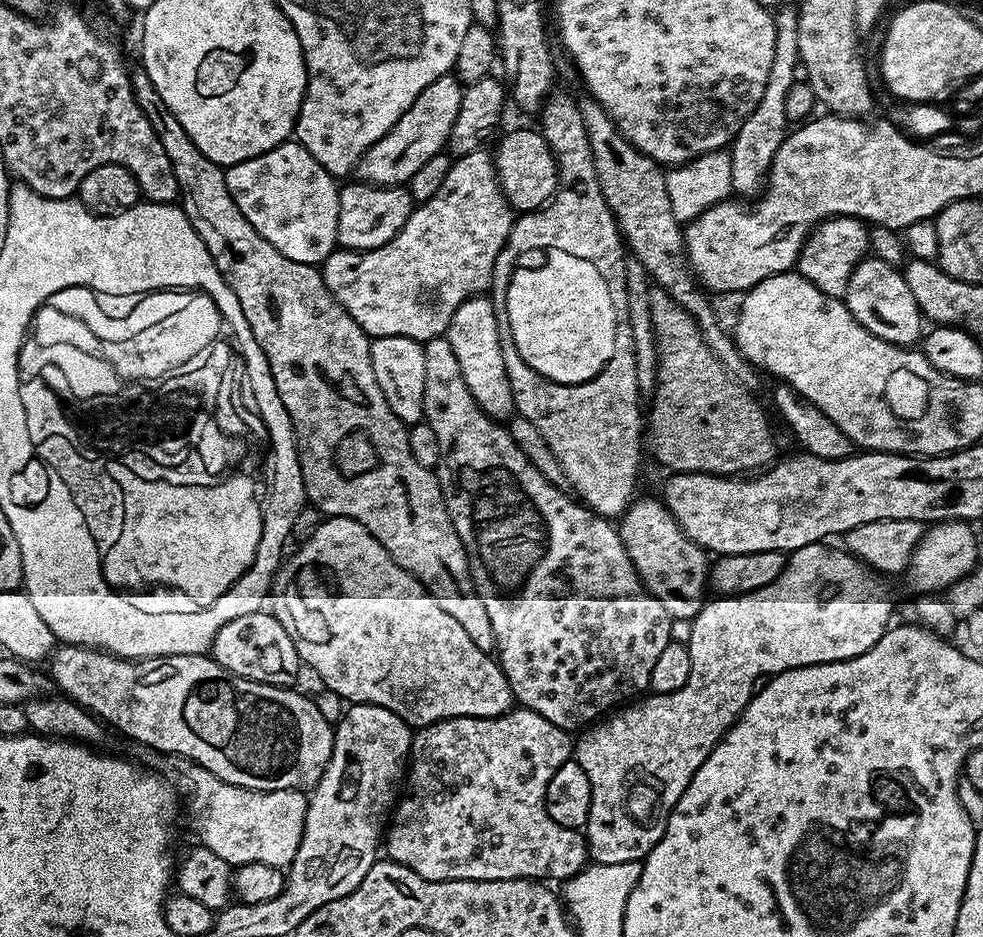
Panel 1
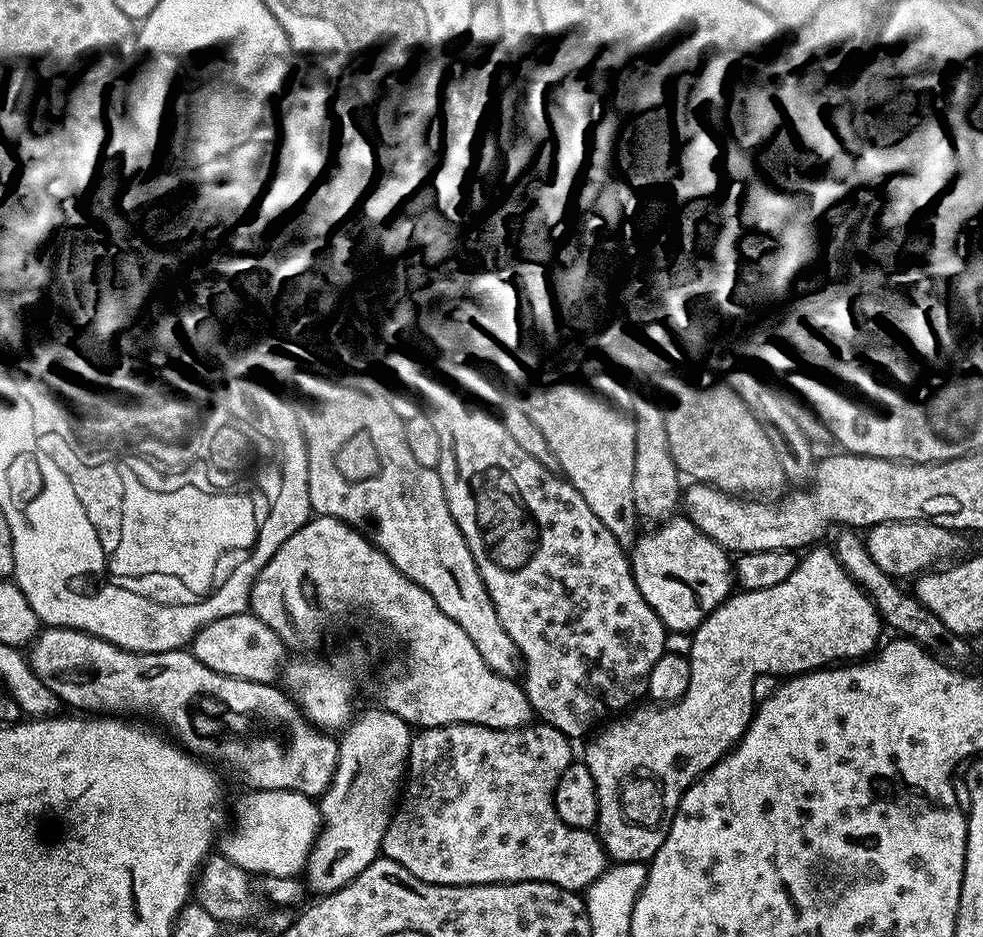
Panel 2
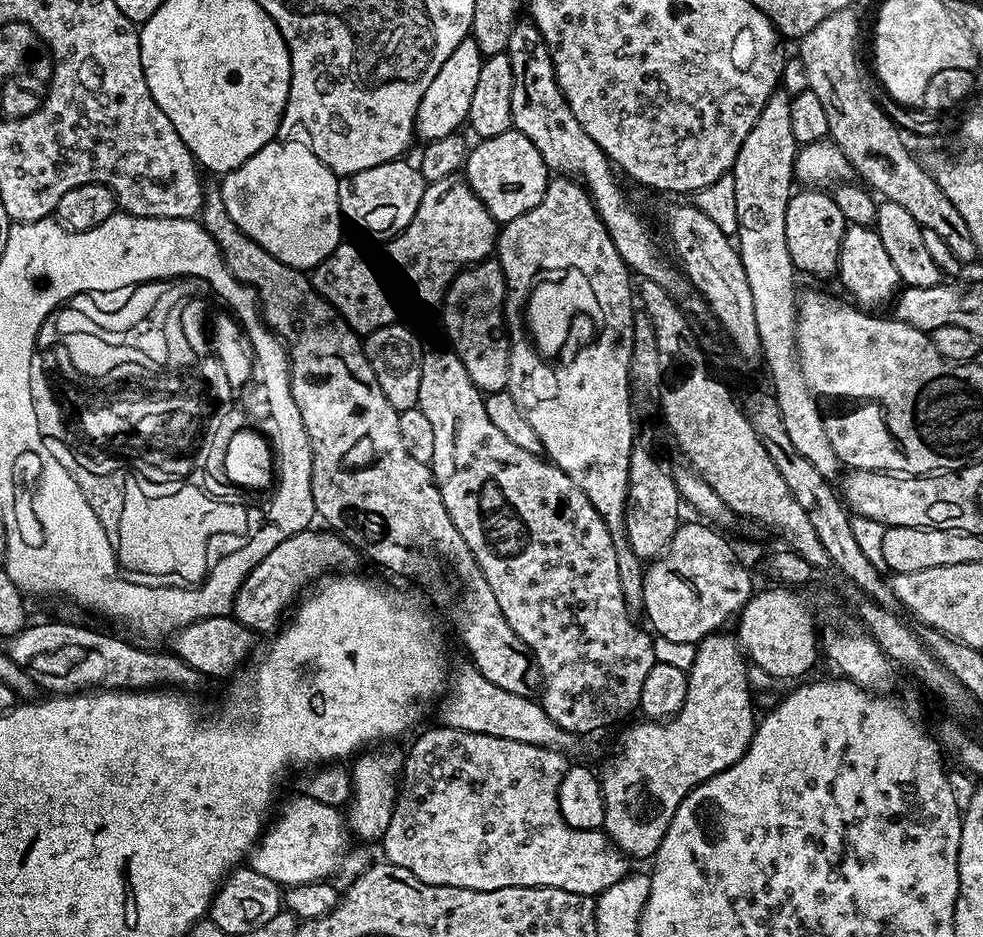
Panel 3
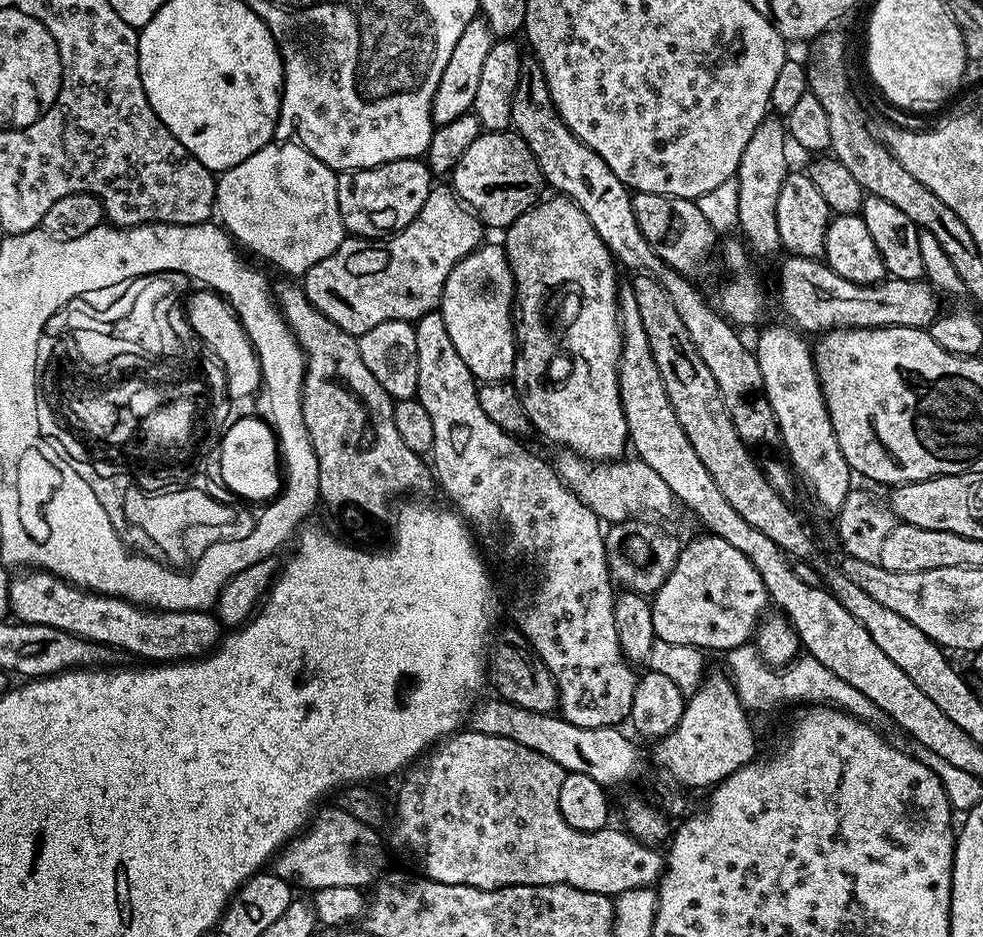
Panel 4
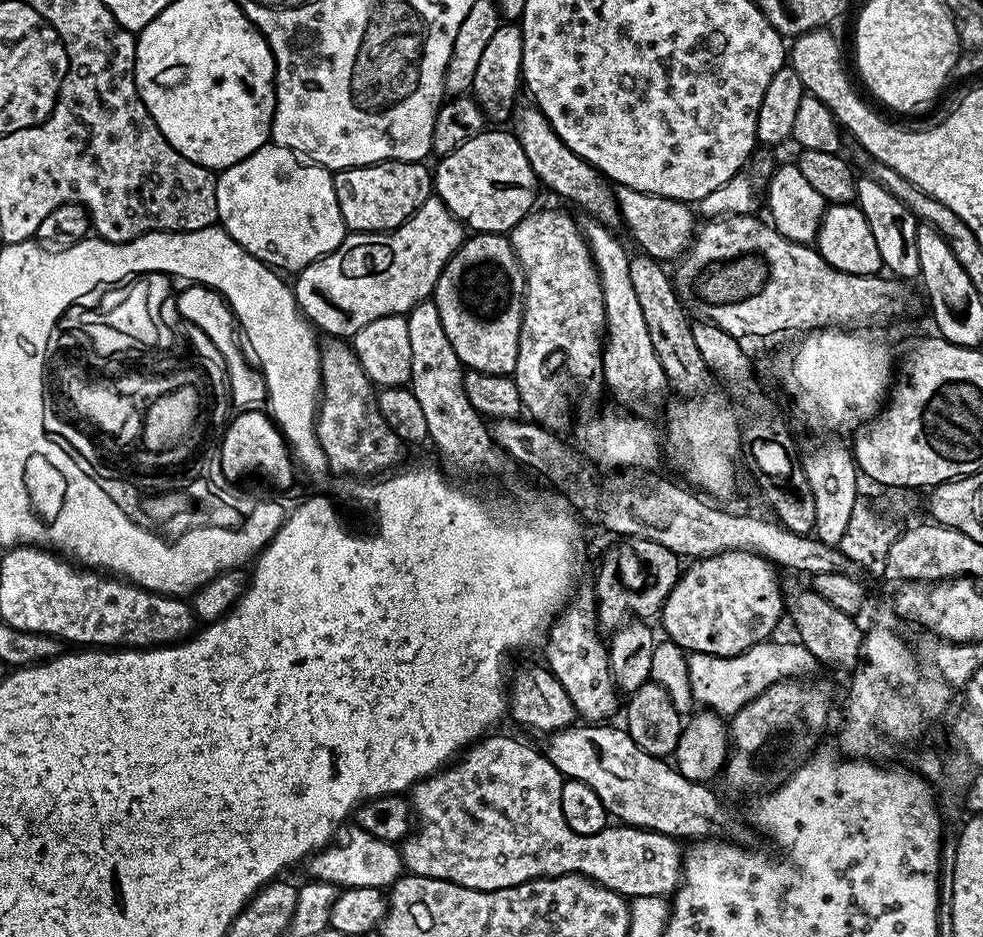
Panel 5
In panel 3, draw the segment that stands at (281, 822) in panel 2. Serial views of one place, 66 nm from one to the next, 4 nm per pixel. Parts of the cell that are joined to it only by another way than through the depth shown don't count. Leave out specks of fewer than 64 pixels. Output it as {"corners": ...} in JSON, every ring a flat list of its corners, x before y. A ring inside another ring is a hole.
{"corners":[[297,794,278,812,250,853,250,866,258,870,258,874,270,878,275,884,293,888,299,884,327,881,343,864,351,874,359,873,365,867,366,859,362,853,348,852,350,832,339,807]]}

